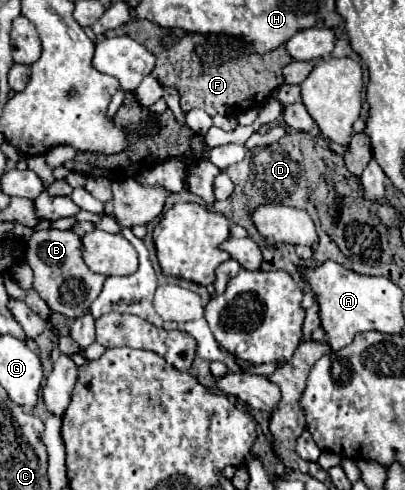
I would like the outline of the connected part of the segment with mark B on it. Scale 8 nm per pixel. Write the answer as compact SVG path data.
M48 228L34 232L26 246L26 262L34 272L34 288L38 290L38 294L44 298L44 302L48 302L48 306L52 306L52 310L68 318L78 318L80 314L86 314L90 304L98 298L98 294L104 288L106 276L96 274L86 266L82 258L82 238L72 230Z

